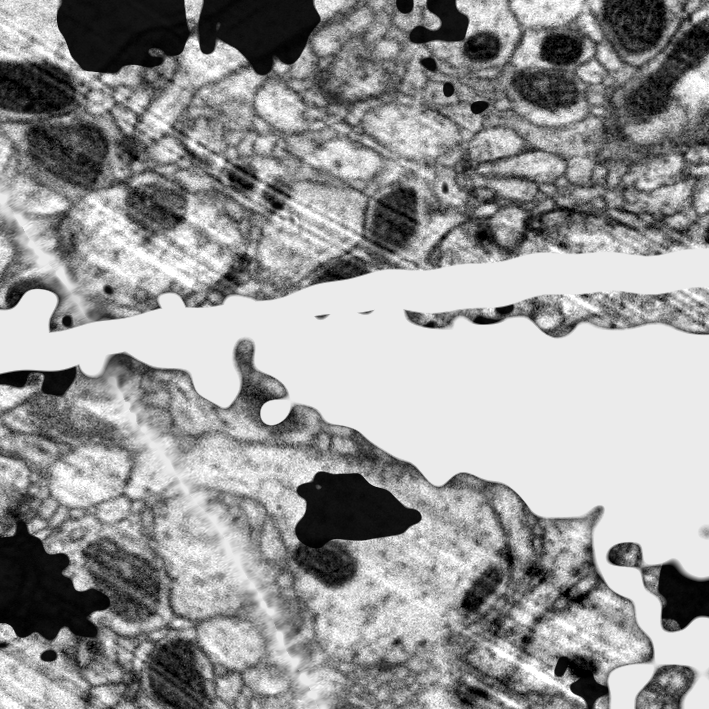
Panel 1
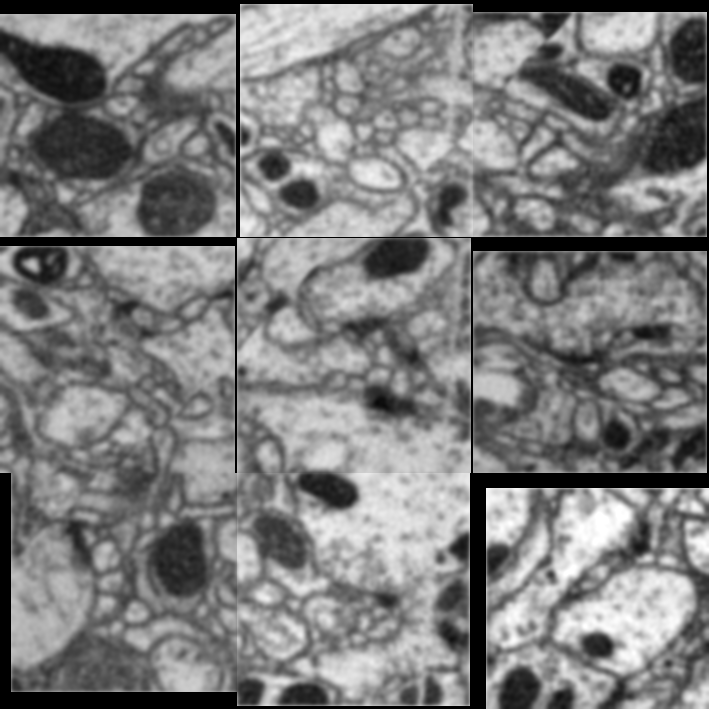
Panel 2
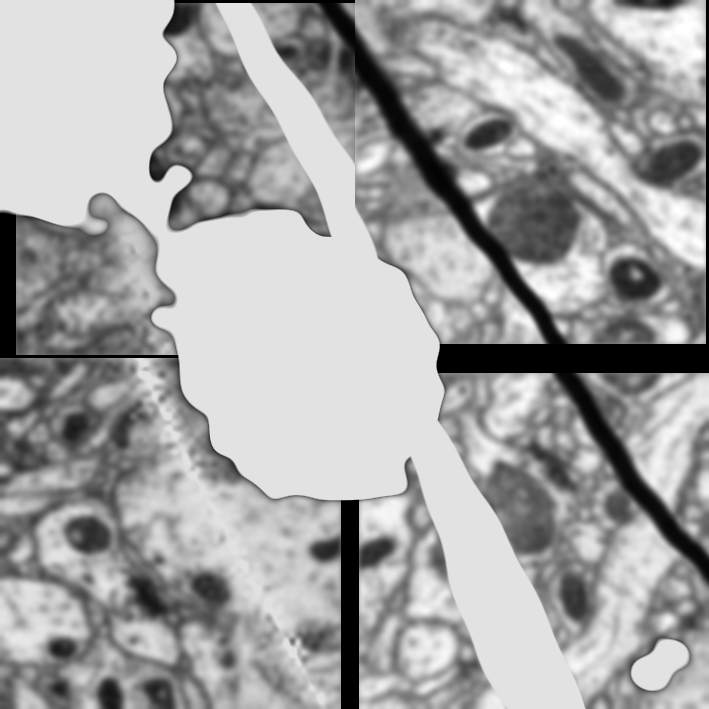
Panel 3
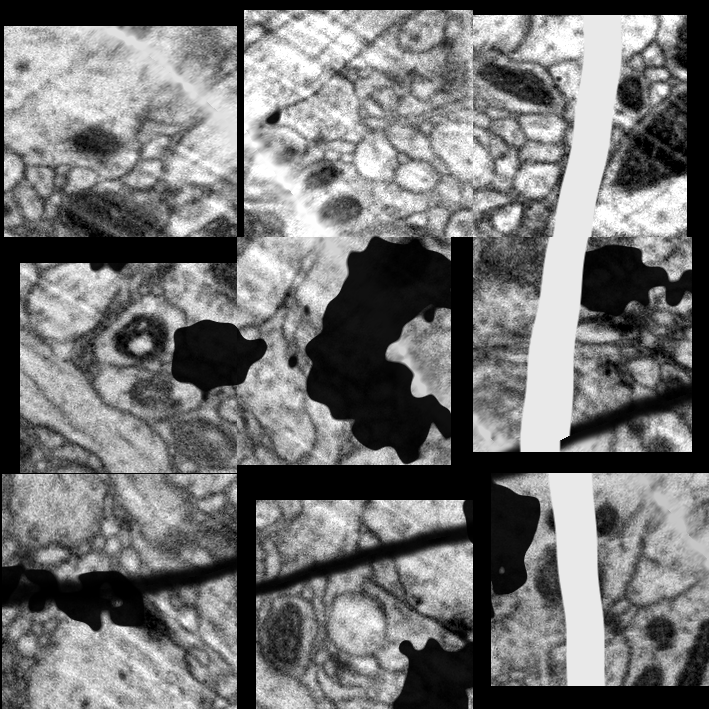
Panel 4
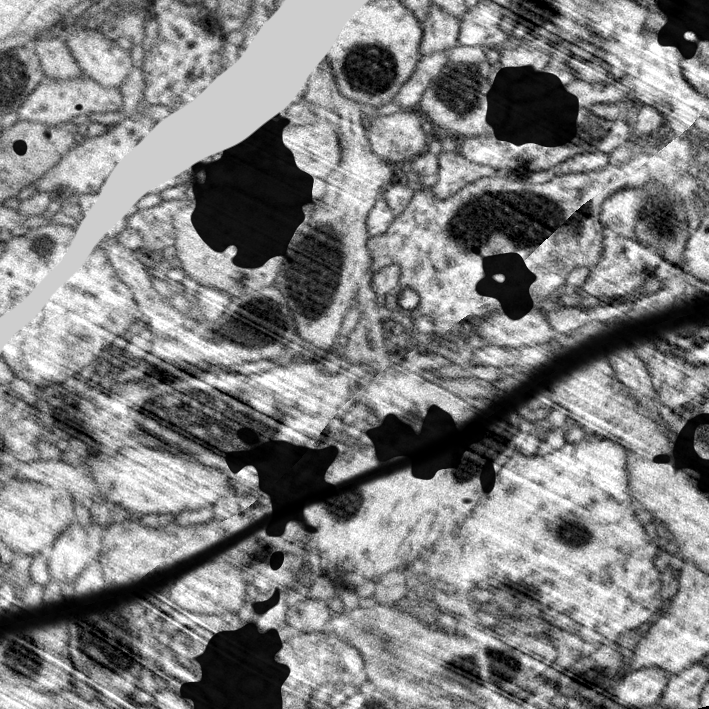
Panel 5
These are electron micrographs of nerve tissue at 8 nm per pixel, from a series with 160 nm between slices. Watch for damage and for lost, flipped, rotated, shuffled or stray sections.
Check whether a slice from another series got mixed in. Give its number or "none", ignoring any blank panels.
none

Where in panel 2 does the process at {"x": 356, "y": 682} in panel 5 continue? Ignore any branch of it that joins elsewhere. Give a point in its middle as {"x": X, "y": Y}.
{"x": 279, "y": 634}

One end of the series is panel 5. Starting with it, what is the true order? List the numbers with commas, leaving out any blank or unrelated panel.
5, 1, 2, 4, 3

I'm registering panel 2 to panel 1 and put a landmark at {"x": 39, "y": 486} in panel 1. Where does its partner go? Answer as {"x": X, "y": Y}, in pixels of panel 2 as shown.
{"x": 16, "y": 415}

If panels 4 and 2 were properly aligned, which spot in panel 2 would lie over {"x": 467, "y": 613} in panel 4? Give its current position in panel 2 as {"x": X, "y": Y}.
{"x": 366, "y": 576}

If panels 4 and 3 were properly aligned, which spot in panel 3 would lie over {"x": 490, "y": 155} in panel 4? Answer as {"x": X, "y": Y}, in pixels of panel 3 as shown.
{"x": 251, "y": 167}

